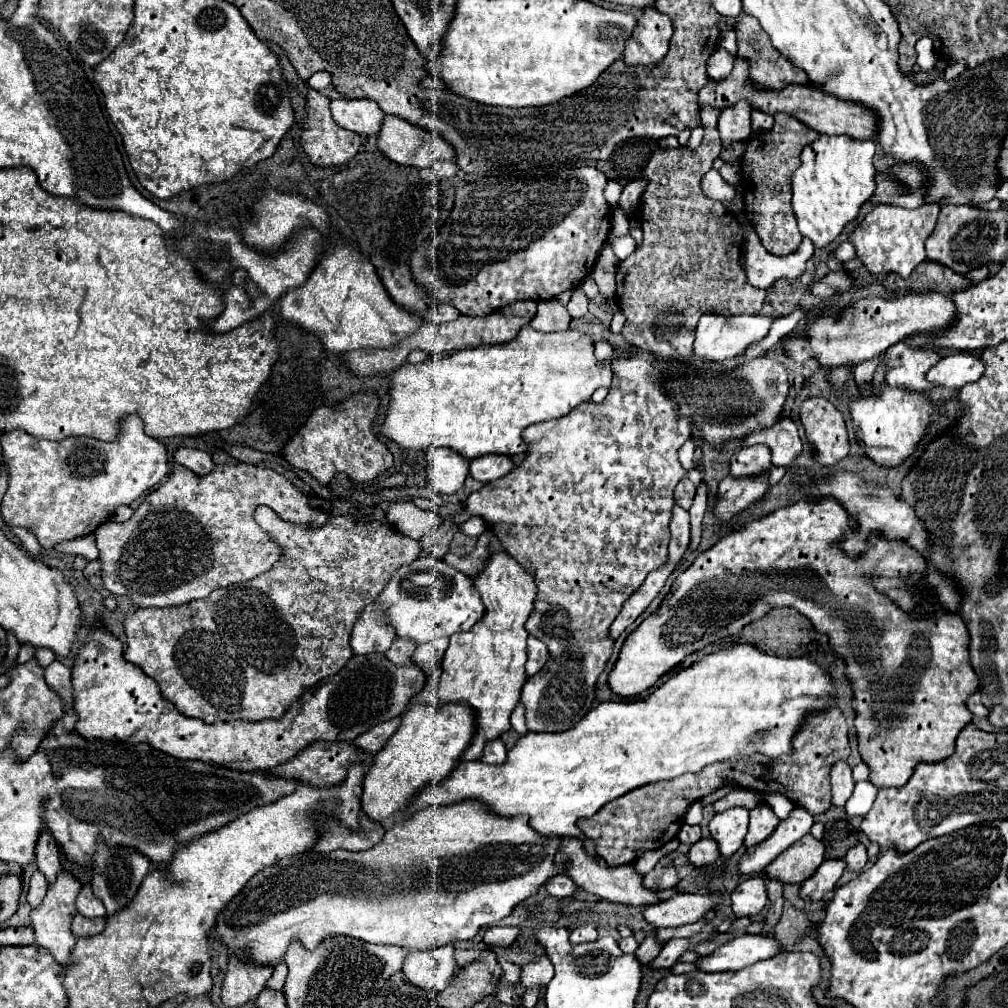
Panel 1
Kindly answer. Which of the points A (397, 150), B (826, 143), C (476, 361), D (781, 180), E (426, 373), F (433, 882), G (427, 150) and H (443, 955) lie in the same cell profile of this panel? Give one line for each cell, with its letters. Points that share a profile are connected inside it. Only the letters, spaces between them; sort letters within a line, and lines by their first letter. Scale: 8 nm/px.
A G
B
C E
D
F
H

